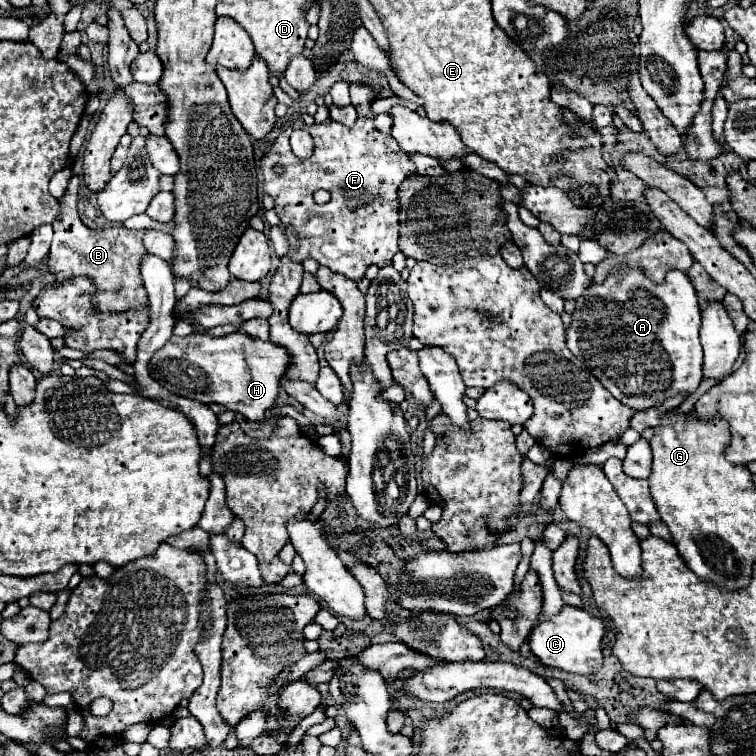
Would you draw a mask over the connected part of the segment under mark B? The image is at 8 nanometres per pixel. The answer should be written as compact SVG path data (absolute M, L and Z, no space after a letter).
M73 174L65 196L59 200L61 214L53 222L55 236L47 260L49 274L53 274L57 284L75 276L87 276L95 286L95 292L91 296L91 306L95 312L121 314L149 308L147 292L143 288L139 272L141 260L143 256L147 256L147 250L143 246L143 236L147 230L127 230L123 226L113 226L105 230L87 228L77 216L78 190L79 176Z

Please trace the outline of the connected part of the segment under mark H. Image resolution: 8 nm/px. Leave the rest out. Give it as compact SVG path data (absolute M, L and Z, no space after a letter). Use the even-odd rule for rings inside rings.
M241 330L235 334L223 336L223 338L211 338L211 336L195 332L195 334L185 336L185 338L171 336L171 340L159 352L155 352L155 356L149 360L149 372L171 394L199 400L203 404L217 402L217 404L225 406L227 410L233 410L233 412L247 416L253 422L263 422L265 412L277 402L281 378L287 374L287 368L291 362L289 352L285 352L285 350L287 348L273 344L271 340L263 342L263 340L251 338L249 334L245 334Z

